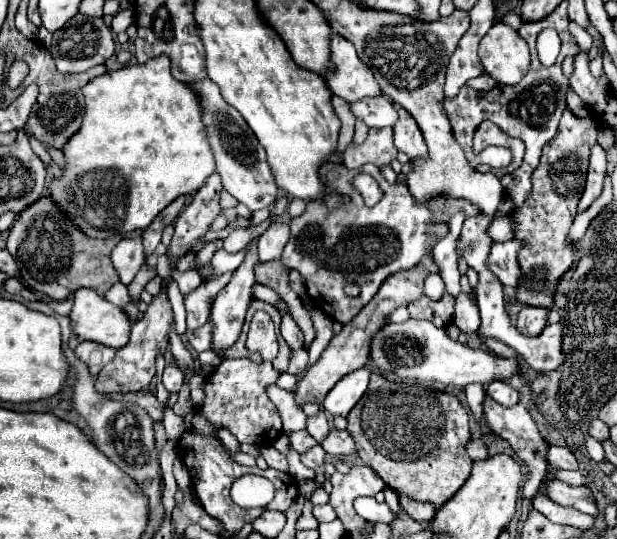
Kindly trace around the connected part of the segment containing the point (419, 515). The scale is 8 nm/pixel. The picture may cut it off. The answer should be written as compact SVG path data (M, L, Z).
M400 495L399 502L401 507L407 512L407 514L416 521L430 521L430 510L435 510L433 505L429 503L420 503L410 499L406 495Z

